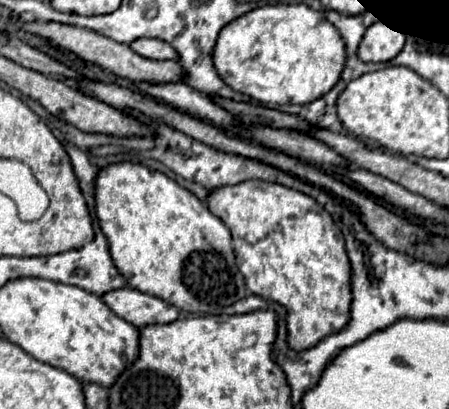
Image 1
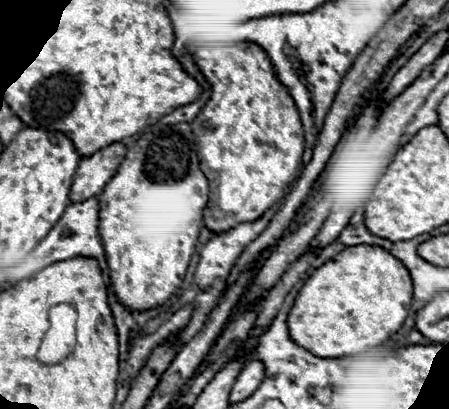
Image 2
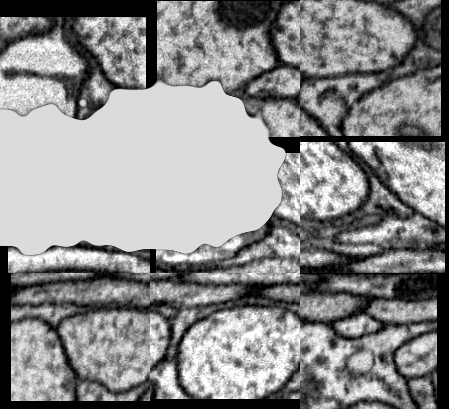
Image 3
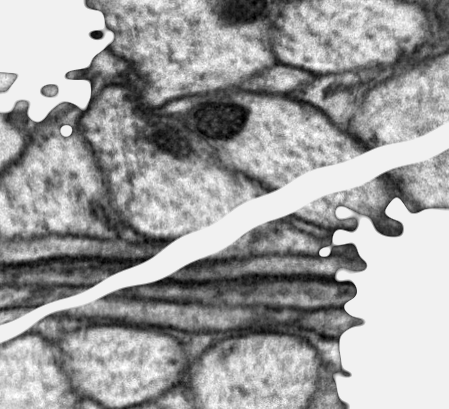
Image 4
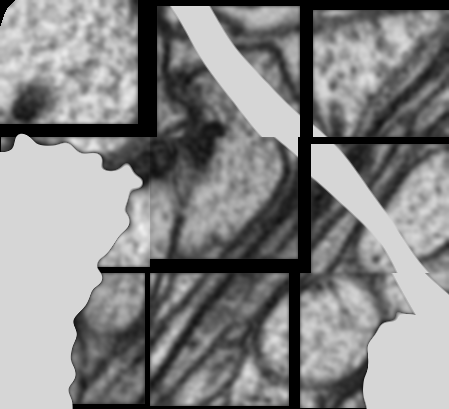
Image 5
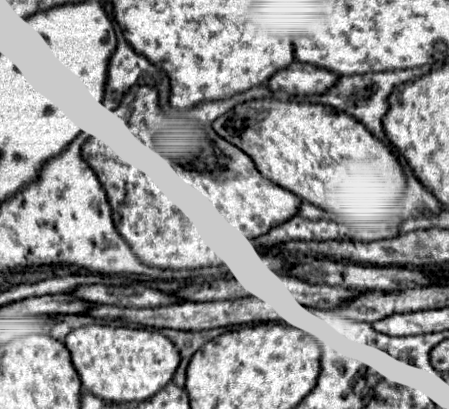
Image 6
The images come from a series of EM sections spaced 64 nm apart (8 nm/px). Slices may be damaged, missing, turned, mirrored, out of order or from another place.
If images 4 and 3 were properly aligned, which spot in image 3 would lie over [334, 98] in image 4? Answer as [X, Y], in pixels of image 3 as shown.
[329, 105]

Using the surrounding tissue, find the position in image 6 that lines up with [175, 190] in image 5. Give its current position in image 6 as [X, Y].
[244, 161]

